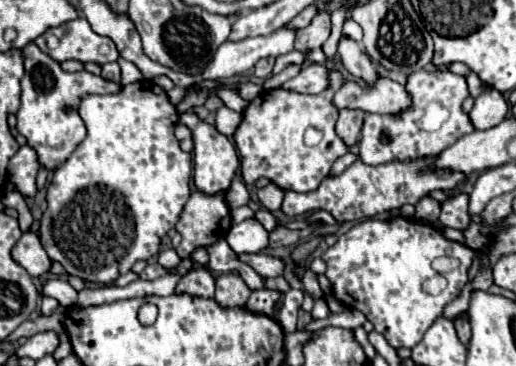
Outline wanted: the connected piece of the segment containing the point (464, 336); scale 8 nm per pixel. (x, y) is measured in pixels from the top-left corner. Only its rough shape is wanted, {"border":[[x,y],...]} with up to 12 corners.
{"border":[[457,318],[455,330],[459,340],[467,346],[471,340],[471,326]]}

